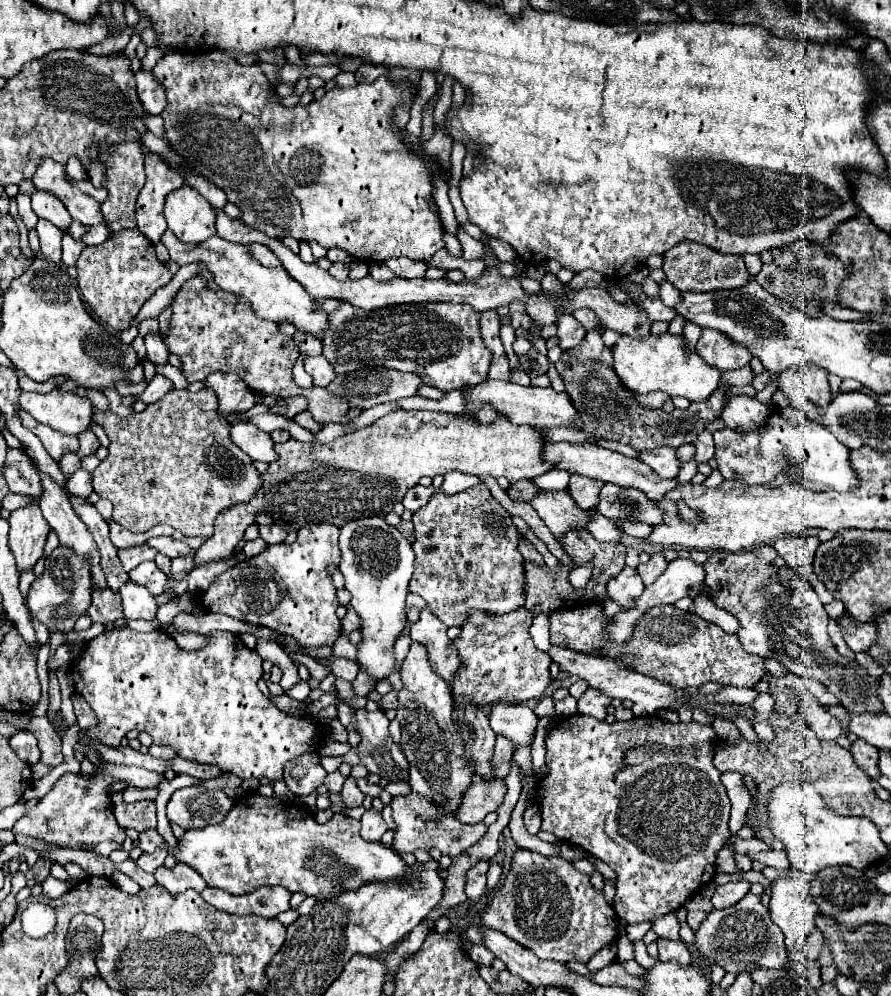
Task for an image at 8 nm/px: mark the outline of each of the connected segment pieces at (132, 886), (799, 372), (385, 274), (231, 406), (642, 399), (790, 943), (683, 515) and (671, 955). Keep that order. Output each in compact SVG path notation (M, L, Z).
M114 871L112 875L110 875L110 881L114 881L122 891L128 891L128 893L136 893L140 887L128 877L128 875L124 875L122 871Z
M798 365L786 369L780 373L780 389L794 407L800 407L804 401L824 407L832 399L828 371L820 369L818 365Z
M374 263L374 265L370 265L370 275L378 281L386 281L386 279L392 279L392 277L396 277L396 275L392 275L390 273L390 269L384 265L384 263Z
M212 373L204 381L218 395L220 413L228 415L230 411L248 411L256 405L256 395L244 385L236 373Z
M628 391L628 393L636 399L636 403L640 403L644 407L662 407L662 403L668 399L668 395L660 393L660 391L646 393L646 395L638 395L638 393L632 393L632 391Z
M798 875L770 883L770 915L786 937L786 949L800 949L814 929L818 907L808 897L808 881Z
M676 501L676 507L680 509L680 519L682 521L692 521L692 525L696 521L700 521L700 513L696 513L696 509L688 509L688 505L684 505L684 501Z
M658 941L658 951L660 951L660 961L676 961L682 967L688 967L692 963L690 951L682 941Z

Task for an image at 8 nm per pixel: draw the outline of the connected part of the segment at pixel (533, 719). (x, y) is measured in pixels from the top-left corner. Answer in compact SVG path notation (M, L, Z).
M500 703L500 705L494 705L492 715L490 715L492 731L496 735L508 737L514 749L530 745L536 733L536 725L538 725L538 717L528 705Z

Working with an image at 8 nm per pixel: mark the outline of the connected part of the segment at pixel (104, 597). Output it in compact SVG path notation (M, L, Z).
M106 589L102 593L92 593L92 605L88 609L88 615L92 623L112 623L122 617L122 603L120 595L112 589Z

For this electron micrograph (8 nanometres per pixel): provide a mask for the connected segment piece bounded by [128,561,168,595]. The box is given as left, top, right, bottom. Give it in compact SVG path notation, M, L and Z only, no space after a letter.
M148 561L148 563L142 563L140 567L132 569L128 573L128 577L134 581L134 583L140 583L144 585L152 595L160 595L168 583L168 575L162 573L160 569L156 569L156 563L154 561Z

